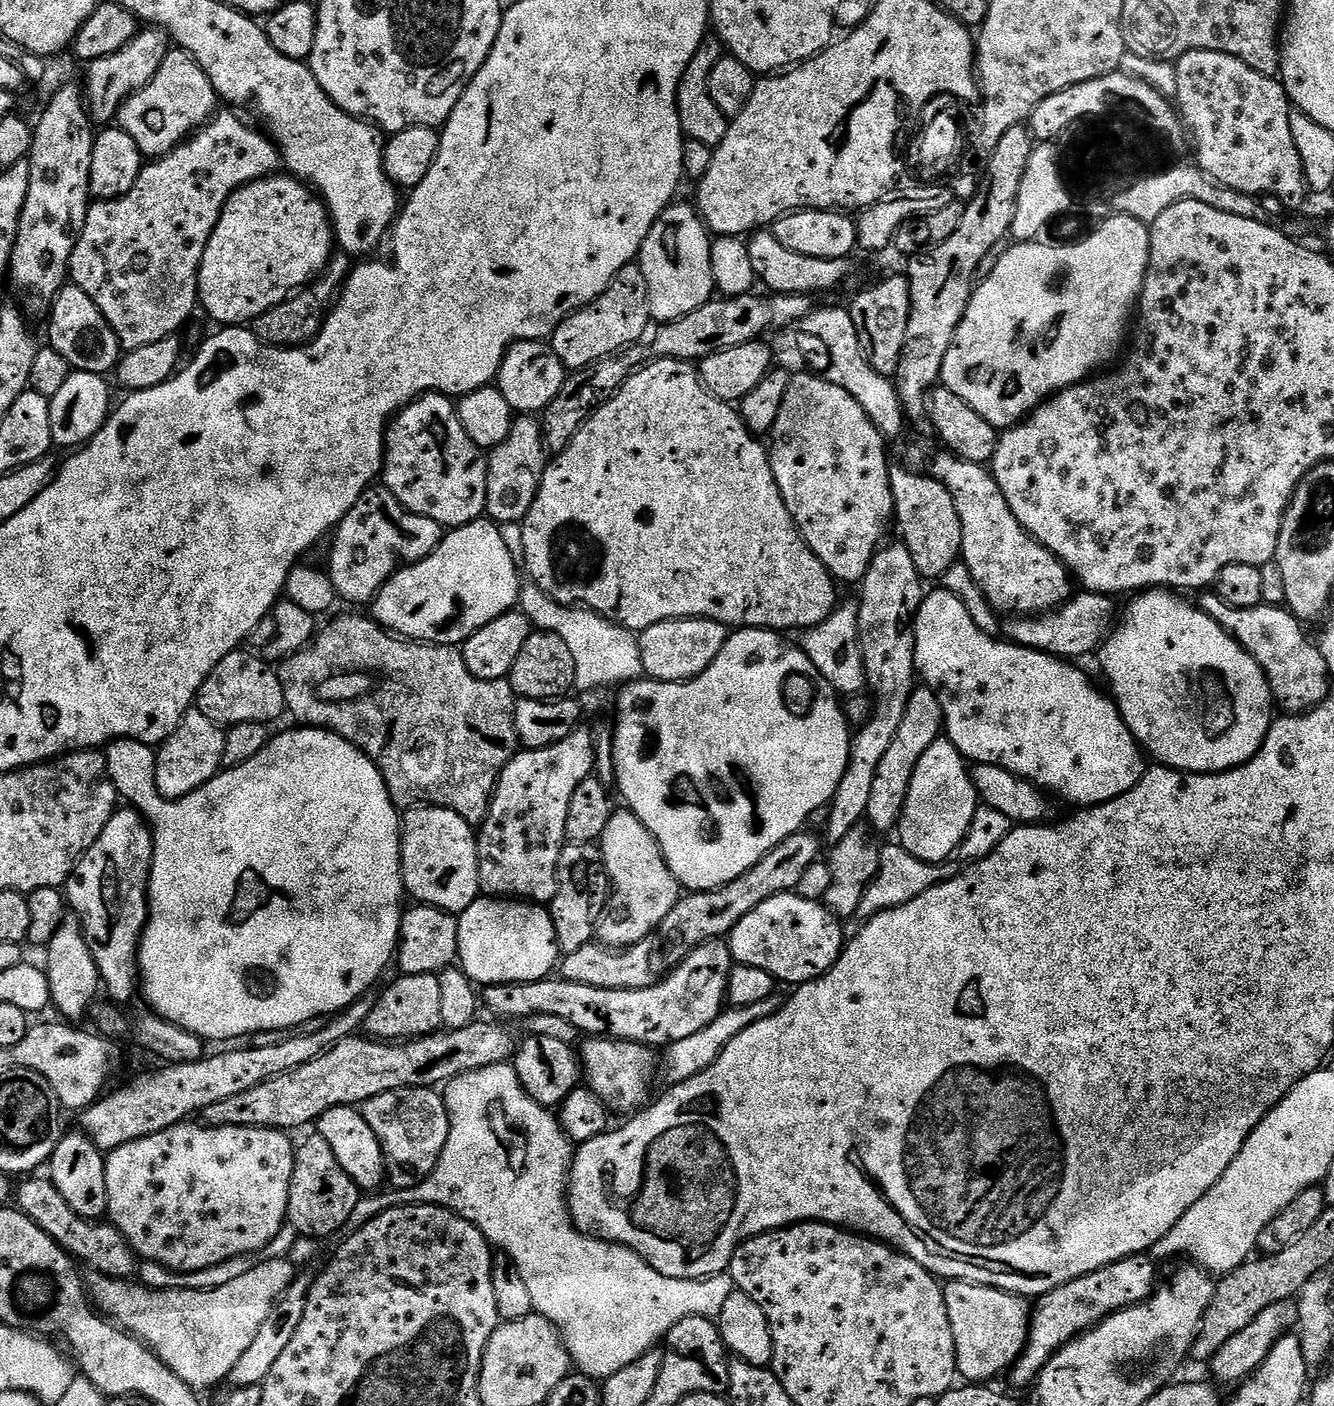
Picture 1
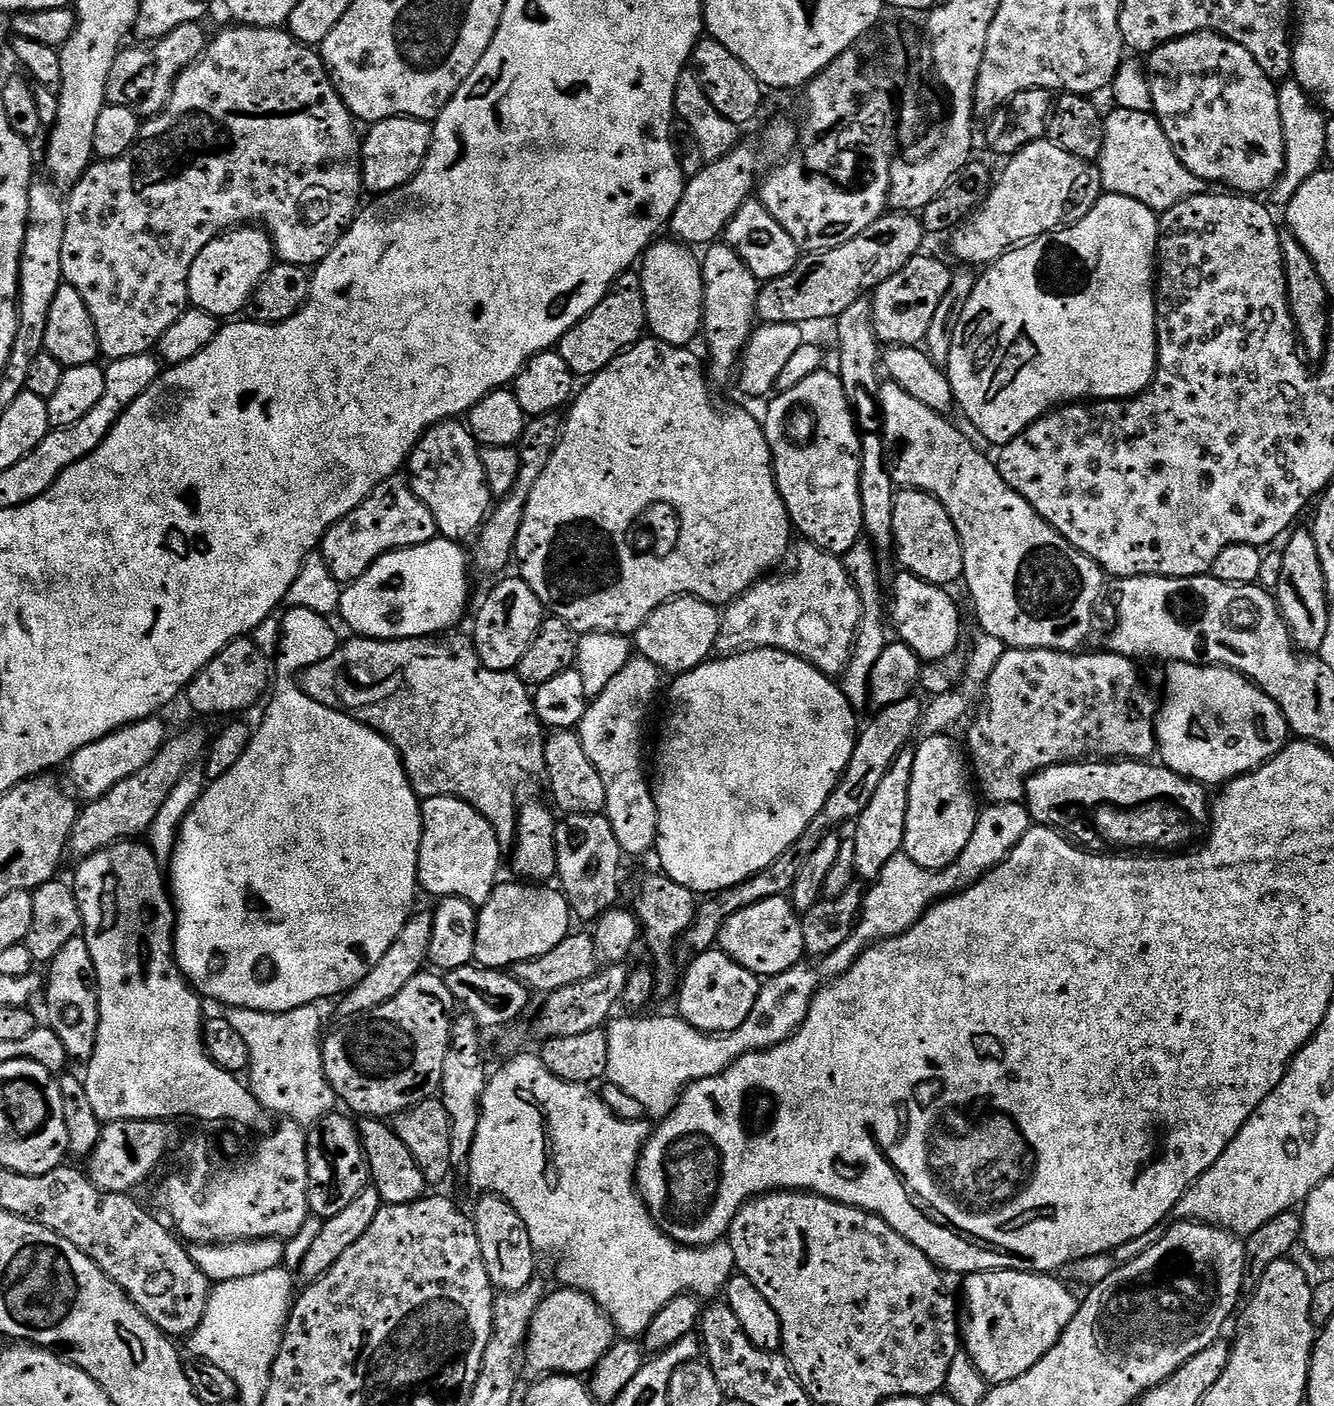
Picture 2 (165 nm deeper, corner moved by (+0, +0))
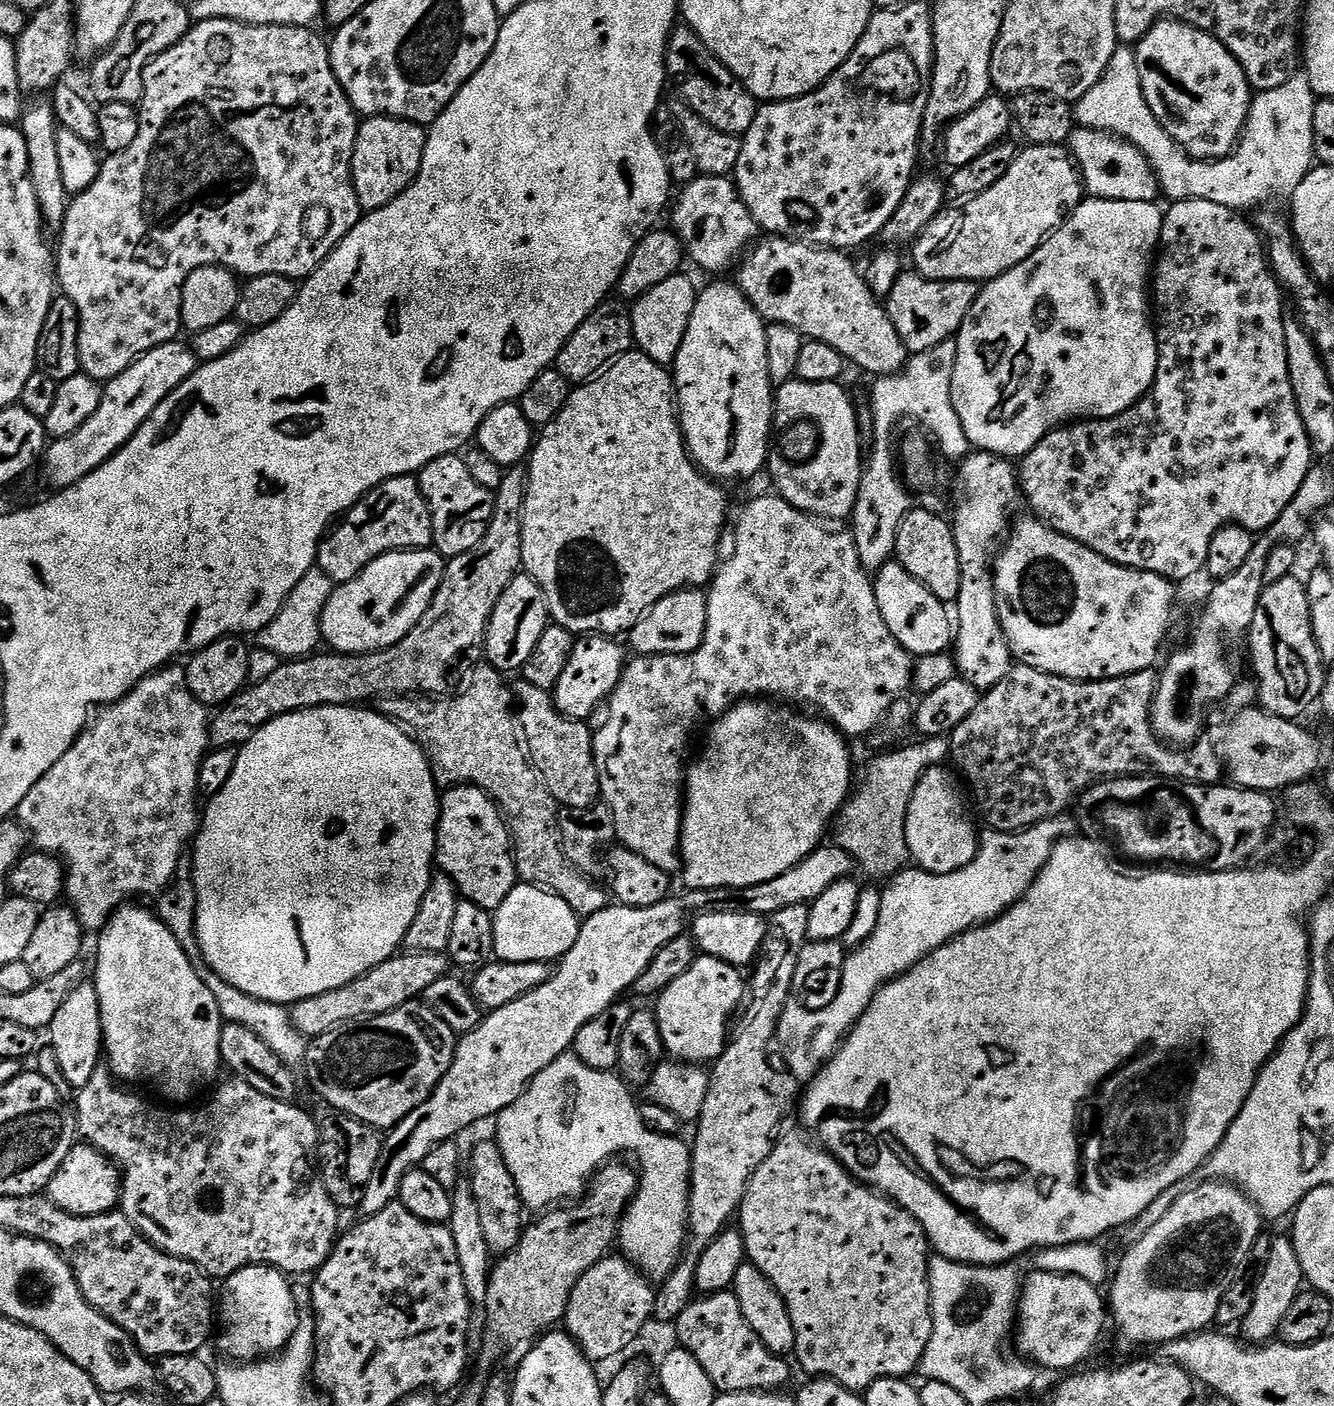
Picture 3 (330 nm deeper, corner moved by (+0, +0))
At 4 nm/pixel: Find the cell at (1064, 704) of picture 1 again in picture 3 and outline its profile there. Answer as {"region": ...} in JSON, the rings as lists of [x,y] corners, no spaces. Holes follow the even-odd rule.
{"region":[[[889,562],[875,573],[874,583],[878,610],[882,610],[882,618],[886,626],[890,626],[890,634],[898,638],[898,642],[912,657],[933,656],[949,647],[949,609],[938,598],[934,598],[934,594],[930,594],[922,582],[915,580],[902,565]]]}

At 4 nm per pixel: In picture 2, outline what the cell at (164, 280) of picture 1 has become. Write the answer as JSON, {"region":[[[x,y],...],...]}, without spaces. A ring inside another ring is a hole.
{"region":[[[231,26],[232,28],[224,28],[217,36],[213,35],[209,39],[204,55],[200,57],[196,63],[185,68],[181,72],[180,77],[176,79],[176,85],[172,87],[172,96],[168,99],[168,105],[163,110],[162,115],[153,116],[141,127],[140,139],[133,144],[132,149],[124,156],[119,156],[116,160],[101,160],[93,163],[91,168],[87,168],[84,172],[84,177],[66,196],[66,234],[62,238],[62,274],[64,275],[64,283],[74,286],[74,290],[78,290],[78,294],[82,294],[82,302],[86,302],[86,310],[90,310],[90,318],[94,318],[94,326],[98,334],[98,342],[100,343],[100,355],[107,358],[109,361],[121,360],[122,358],[130,358],[131,356],[143,356],[151,353],[157,347],[162,338],[162,334],[166,334],[166,330],[170,330],[170,326],[174,326],[174,322],[178,322],[178,318],[183,312],[188,311],[190,301],[188,298],[188,279],[190,278],[190,266],[194,266],[194,258],[198,258],[198,254],[202,254],[202,250],[206,245],[216,239],[218,236],[224,235],[229,230],[235,230],[241,226],[256,225],[264,229],[272,238],[272,247],[275,255],[286,264],[303,264],[305,266],[315,266],[321,264],[328,255],[330,250],[334,250],[334,246],[338,246],[341,236],[348,231],[349,224],[356,219],[358,209],[361,207],[362,199],[360,200],[360,192],[362,193],[362,177],[360,174],[360,150],[362,147],[361,137],[356,137],[357,125],[354,123],[354,117],[344,104],[344,100],[338,94],[338,90],[332,85],[332,79],[328,73],[328,67],[324,64],[324,57],[315,47],[307,44],[299,44],[288,31],[283,27],[279,28],[250,28],[247,26]]]}

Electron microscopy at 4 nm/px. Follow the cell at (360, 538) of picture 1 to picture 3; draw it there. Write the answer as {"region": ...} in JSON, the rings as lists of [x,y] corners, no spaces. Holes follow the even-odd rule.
{"region":[[[415,475],[395,476],[371,488],[353,508],[343,513],[339,523],[321,540],[316,564],[331,578],[333,585],[339,586],[350,582],[370,562],[388,552],[432,547],[432,515],[419,479]]]}

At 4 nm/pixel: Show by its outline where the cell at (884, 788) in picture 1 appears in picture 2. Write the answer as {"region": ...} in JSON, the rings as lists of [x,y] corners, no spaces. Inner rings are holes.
{"region":[[[905,750],[897,757],[886,778],[870,798],[870,806],[862,810],[859,820],[855,821],[856,841],[851,841],[856,863],[856,876],[864,882],[874,882],[882,874],[890,858],[901,855],[906,834],[906,810],[910,806],[910,778],[914,766],[915,751]]]}

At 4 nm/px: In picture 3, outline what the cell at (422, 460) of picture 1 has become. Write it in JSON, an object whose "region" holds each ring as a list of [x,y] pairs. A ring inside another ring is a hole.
{"region":[[[460,454],[434,458],[434,462],[420,469],[418,479],[432,515],[432,542],[435,551],[445,558],[451,558],[466,554],[466,550],[474,550],[474,546],[478,546],[486,534],[494,514],[496,498],[490,490],[474,482],[467,459]]]}

